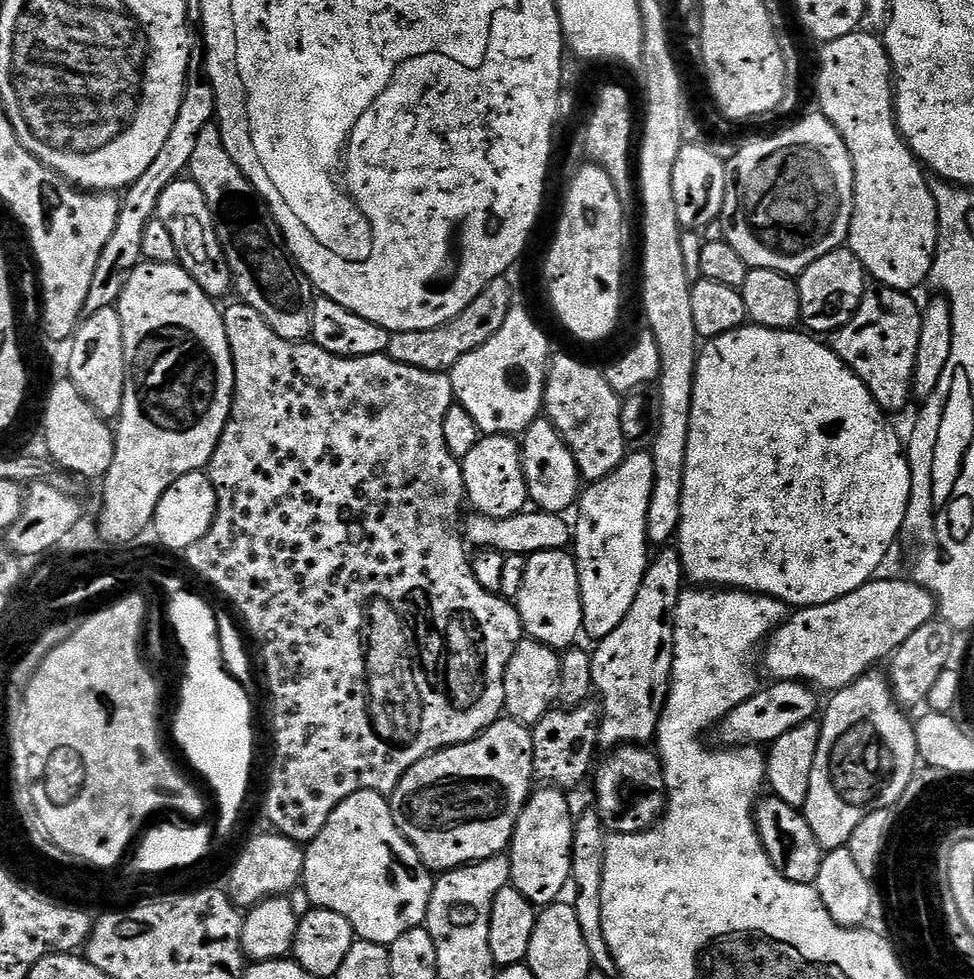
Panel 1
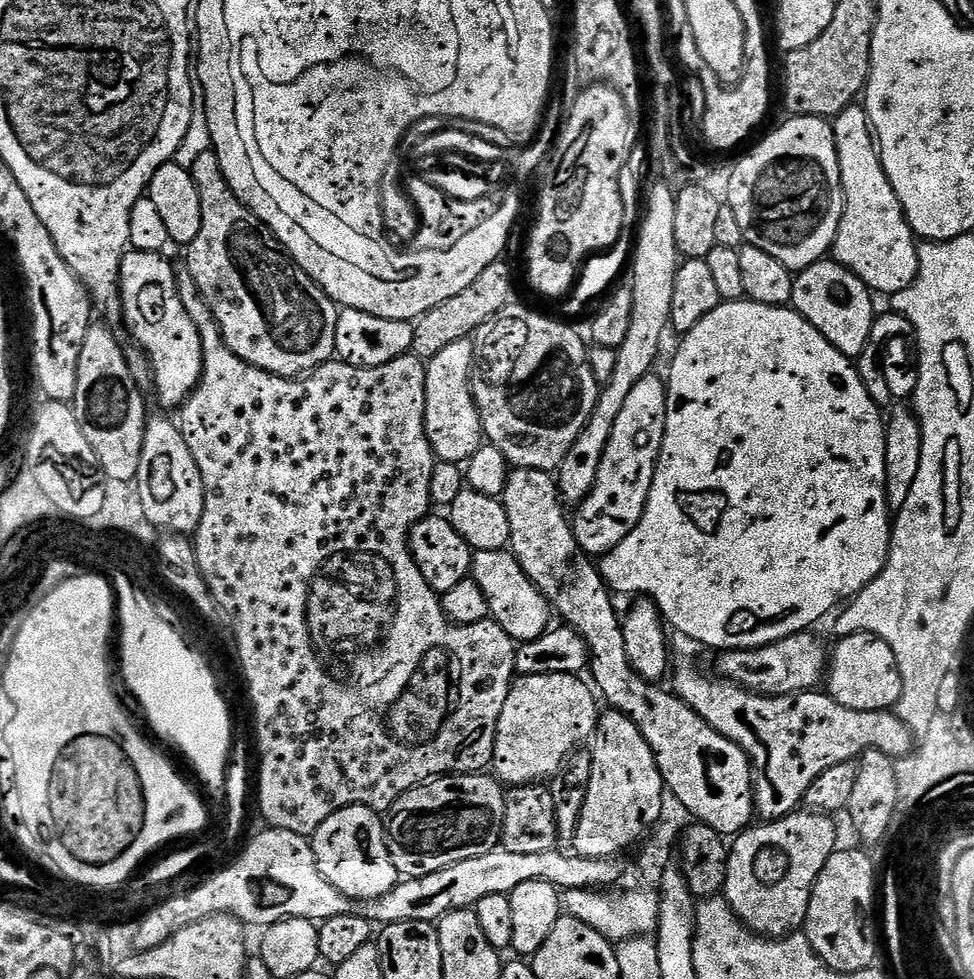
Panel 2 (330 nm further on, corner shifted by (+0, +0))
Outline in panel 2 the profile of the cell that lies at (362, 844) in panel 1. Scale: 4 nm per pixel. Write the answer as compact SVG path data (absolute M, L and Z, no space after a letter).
M364 804L338 810L311 837L312 854L322 874L343 896L354 901L373 900L384 896L398 883L396 864L388 853L386 824L381 813Z

